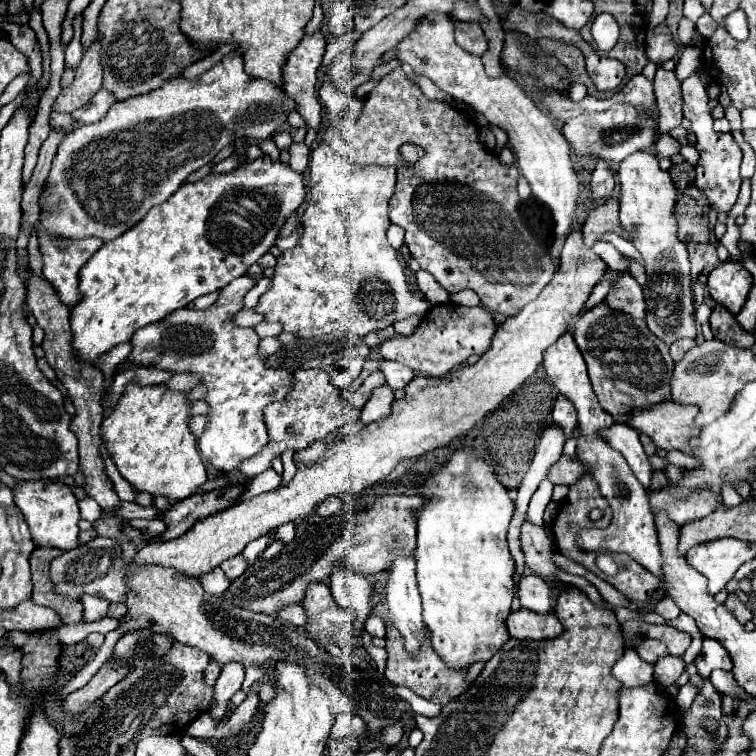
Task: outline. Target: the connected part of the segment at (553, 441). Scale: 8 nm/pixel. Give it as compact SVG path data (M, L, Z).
M556 426L546 428L544 434L542 434L542 438L540 438L540 444L536 448L536 454L534 454L534 460L530 464L530 470L528 470L528 474L524 476L524 480L522 480L522 484L518 488L516 514L514 514L512 524L510 524L510 530L508 530L510 552L512 552L514 560L516 560L516 578L514 578L516 584L514 584L514 590L518 588L518 582L524 576L524 570L526 570L524 554L520 550L520 526L526 520L528 502L530 502L532 494L536 492L538 484L548 476L548 470L560 460L562 448L564 448L564 434Z

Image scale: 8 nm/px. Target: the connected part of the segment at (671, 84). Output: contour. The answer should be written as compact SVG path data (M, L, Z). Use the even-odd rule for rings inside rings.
M660 66L654 76L654 94L658 106L658 130L660 134L668 134L672 128L680 126L682 120L682 92L676 74Z

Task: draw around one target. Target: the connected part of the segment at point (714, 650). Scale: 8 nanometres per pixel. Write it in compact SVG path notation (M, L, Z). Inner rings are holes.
M704 638L702 652L694 660L694 664L696 664L698 674L702 678L708 678L714 668L724 668L724 670L730 670L732 668L732 660L728 658L724 646L720 646L720 642L716 642L712 638Z

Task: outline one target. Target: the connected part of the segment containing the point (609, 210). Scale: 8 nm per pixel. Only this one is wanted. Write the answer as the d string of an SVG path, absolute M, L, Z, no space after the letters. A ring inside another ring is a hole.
M608 198L606 202L592 208L586 222L584 222L584 226L582 226L582 230L584 230L584 244L588 244L588 246L592 246L596 242L596 236L606 234L608 230L612 230L618 236L628 240L628 232L622 230L620 222L618 222L616 198Z

